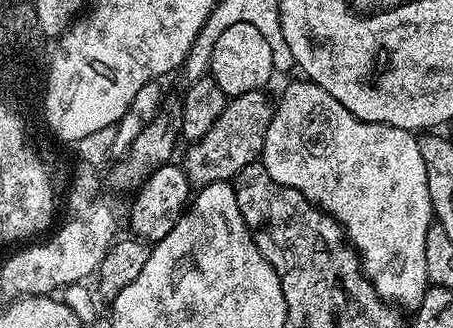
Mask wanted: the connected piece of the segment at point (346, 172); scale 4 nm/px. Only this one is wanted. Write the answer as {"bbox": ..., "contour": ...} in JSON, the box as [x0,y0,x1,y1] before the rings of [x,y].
{"bbox":[260,78,435,310],"contour":[[[298,78],[276,100],[260,163],[273,180],[300,190],[304,198],[308,198],[317,208],[323,208],[343,228],[347,240],[353,244],[362,261],[363,272],[372,282],[376,294],[380,294],[386,303],[402,310],[420,306],[430,284],[424,248],[428,242],[428,230],[435,223],[435,218],[432,198],[428,198],[428,174],[424,170],[424,157],[420,155],[415,133],[387,124],[364,122],[340,106],[328,90],[311,84],[305,78]]]}

